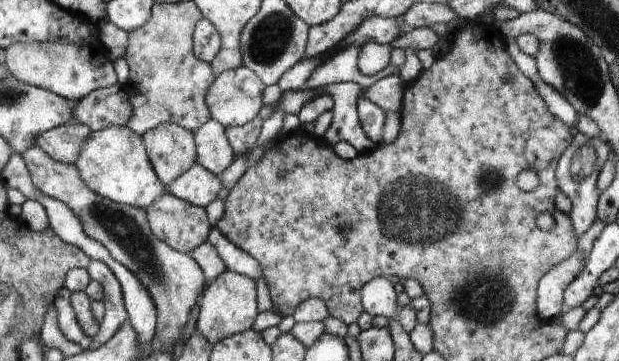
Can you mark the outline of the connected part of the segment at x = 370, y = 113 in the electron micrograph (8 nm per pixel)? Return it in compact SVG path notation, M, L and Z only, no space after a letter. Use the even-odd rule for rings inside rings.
M362 87L362 94L359 95L356 107L356 118L361 123L365 135L374 141L374 144L382 144L383 130L386 122L385 111L376 103L364 95L367 93L366 87Z

